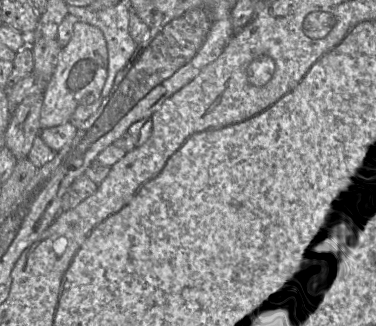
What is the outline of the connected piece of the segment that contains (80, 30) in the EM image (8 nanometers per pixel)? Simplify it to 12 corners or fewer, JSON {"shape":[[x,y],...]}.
{"shape":[[78,21],[44,92],[41,129],[69,122],[108,76],[103,32]]}

